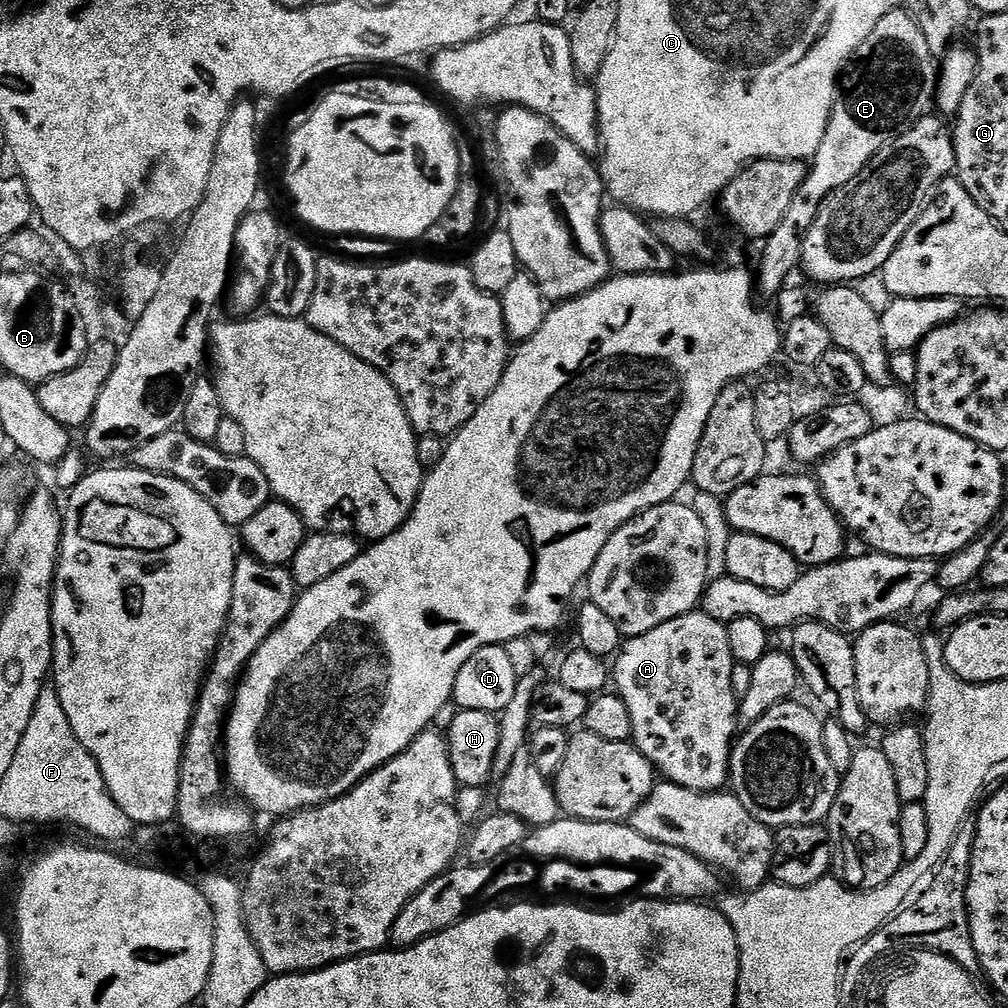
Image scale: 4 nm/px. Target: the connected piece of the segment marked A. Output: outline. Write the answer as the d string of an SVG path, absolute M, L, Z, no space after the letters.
M693 610L685 614L685 616L674 618L670 622L662 622L662 626L654 626L654 630L646 630L646 634L627 637L621 643L620 650L614 657L614 663L616 663L616 668L614 664L614 692L615 695L622 698L622 702L626 702L626 710L630 710L631 743L636 745L636 749L655 766L657 773L667 783L677 784L686 790L694 792L721 791L730 780L732 749L738 736L738 728L736 732L736 724L738 725L738 697L734 694L734 686L732 685L732 666L734 661L730 654L730 638L728 637L727 627L714 618L707 616L704 611Z

